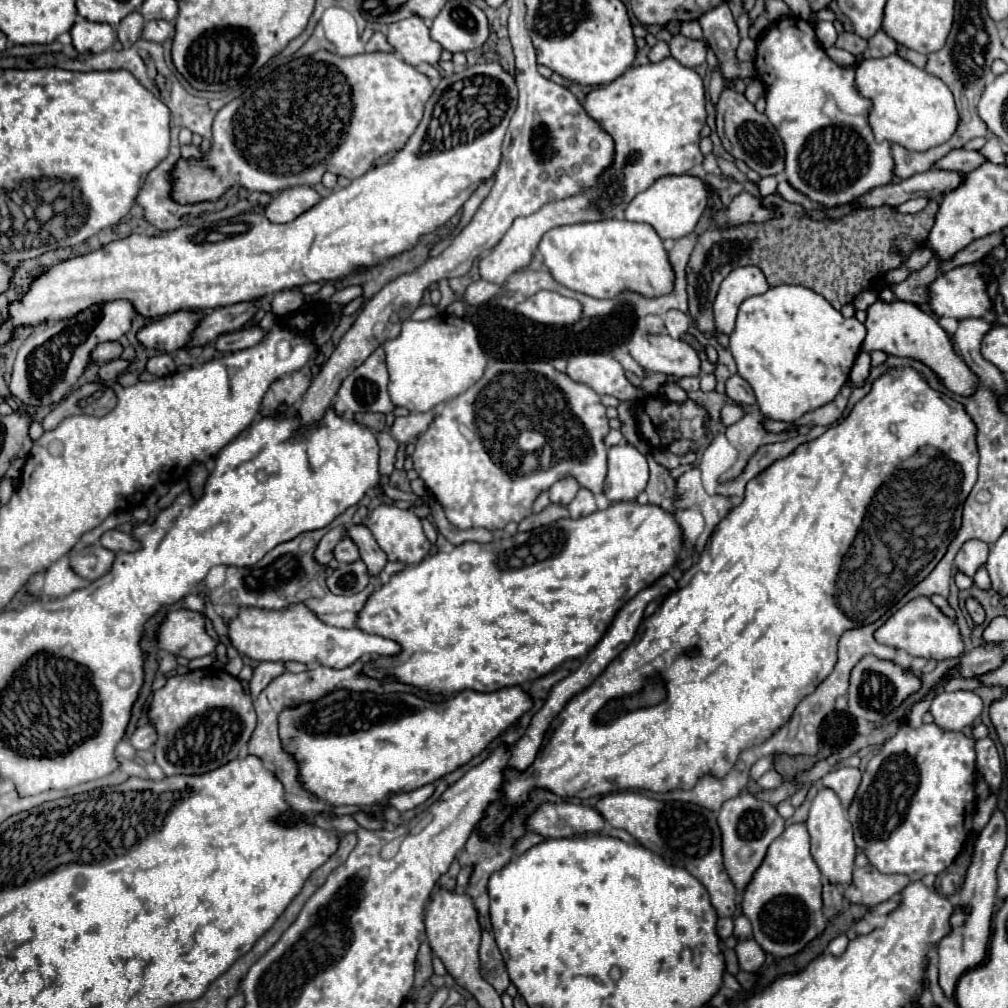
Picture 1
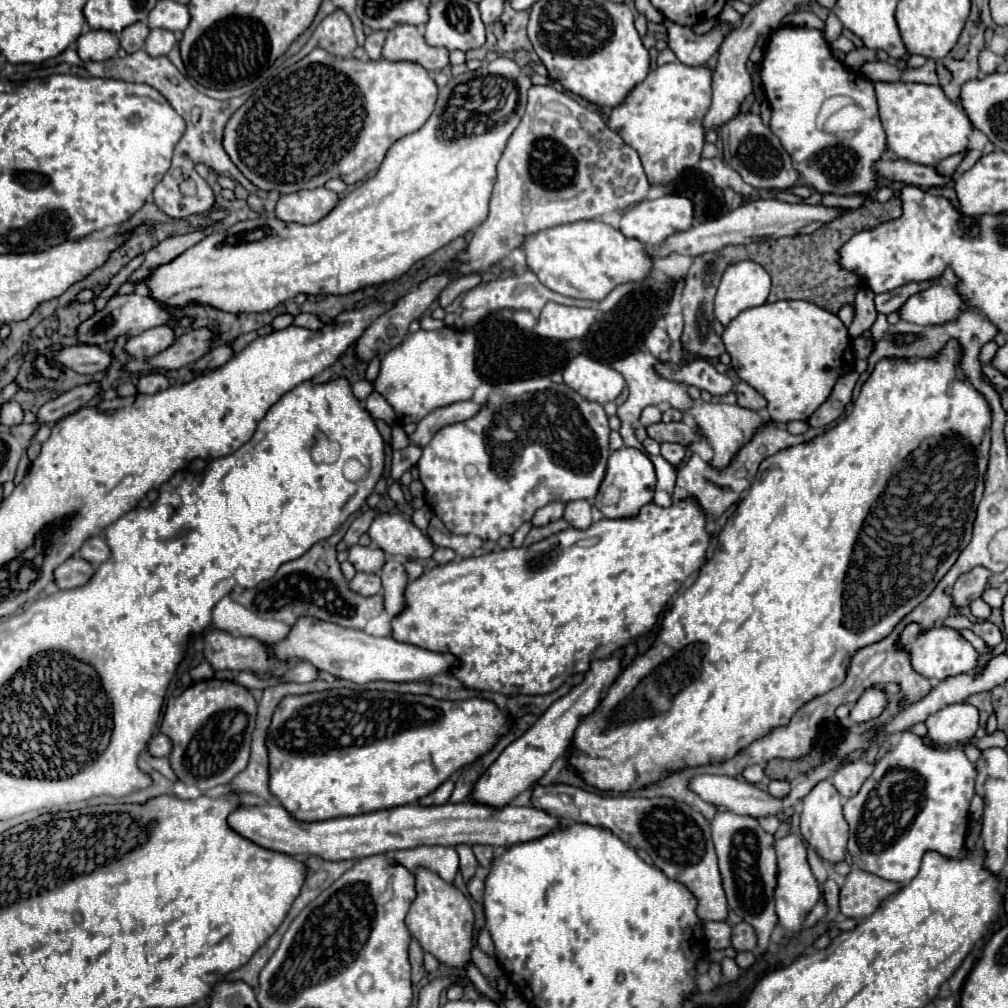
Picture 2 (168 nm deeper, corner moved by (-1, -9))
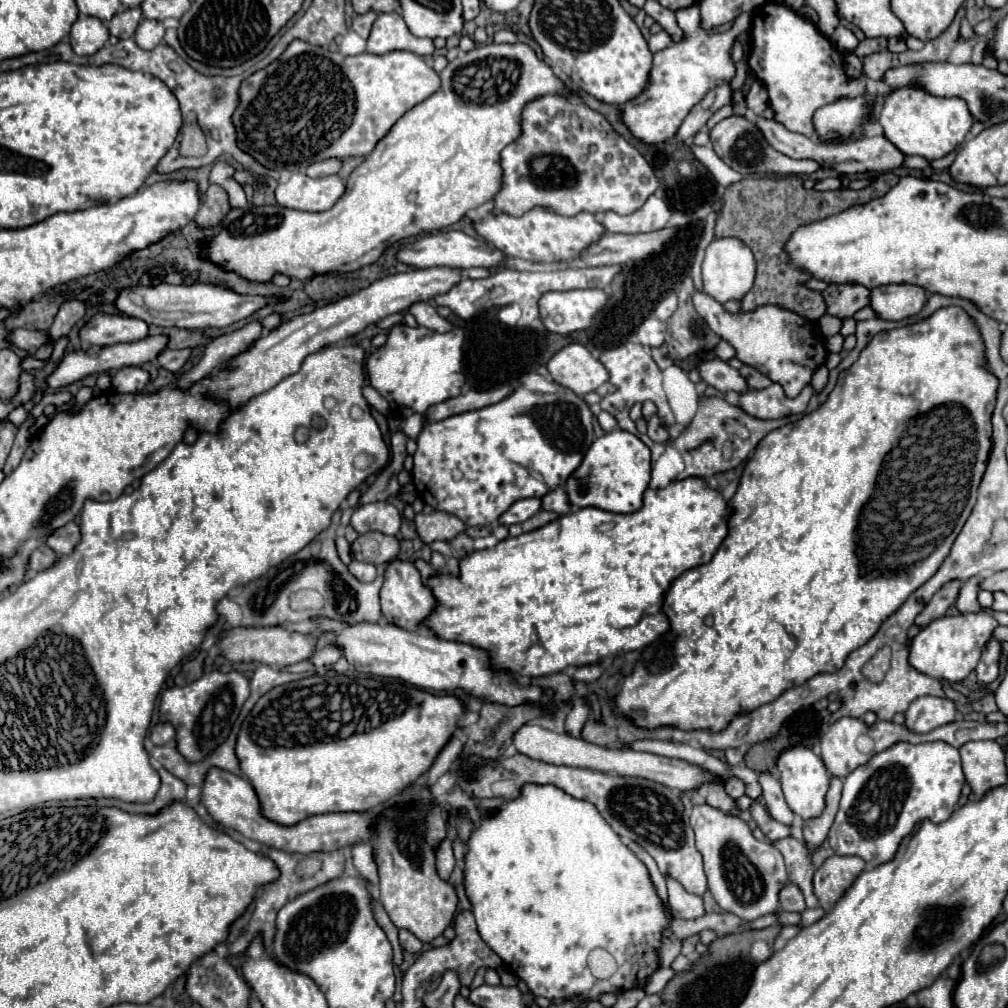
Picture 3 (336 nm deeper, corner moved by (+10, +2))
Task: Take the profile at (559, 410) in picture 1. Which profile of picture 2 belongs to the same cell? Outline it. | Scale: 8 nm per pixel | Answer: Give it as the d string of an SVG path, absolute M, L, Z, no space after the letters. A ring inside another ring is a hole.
M537 376L531 380L519 380L519 382L507 382L507 384L497 384L493 386L485 408L473 416L471 420L459 422L459 424L449 424L447 428L441 428L433 440L423 448L423 456L417 462L419 468L419 480L425 486L425 496L427 496L427 504L433 508L433 512L441 518L441 522L445 524L445 528L449 532L455 534L475 534L481 540L485 540L485 536L489 540L499 540L501 534L513 534L523 522L529 522L531 516L547 506L549 502L571 502L571 500L593 500L595 492L599 490L599 484L603 480L603 472L607 466L607 456L611 454L609 450L609 424L607 424L607 414L603 410L601 404L585 400L583 396L579 396L575 390L567 388L565 384L555 384L551 382L551 378L547 376Z

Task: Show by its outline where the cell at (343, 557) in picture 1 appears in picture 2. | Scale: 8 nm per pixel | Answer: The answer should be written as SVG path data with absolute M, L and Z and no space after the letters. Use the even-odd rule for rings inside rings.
M351 546L349 548L349 562L355 566L355 570L359 572L379 572L385 562L387 556L381 548L375 546Z

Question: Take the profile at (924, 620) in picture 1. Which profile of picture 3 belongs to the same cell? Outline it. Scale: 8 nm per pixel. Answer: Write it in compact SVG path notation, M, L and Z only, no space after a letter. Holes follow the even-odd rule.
M966 613L958 617L940 617L920 629L920 633L910 643L908 661L914 669L924 675L946 679L946 681L962 681L970 671L974 671L984 643L992 637L992 629L998 621L988 613Z

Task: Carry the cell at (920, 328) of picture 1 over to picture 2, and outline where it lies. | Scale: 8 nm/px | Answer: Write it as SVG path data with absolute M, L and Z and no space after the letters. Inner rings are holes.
M855 338L851 344L853 344L853 350L855 350L857 358L867 358L871 354L873 342L869 338Z

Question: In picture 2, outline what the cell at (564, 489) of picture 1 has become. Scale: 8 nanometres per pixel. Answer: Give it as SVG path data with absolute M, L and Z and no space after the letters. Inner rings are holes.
M551 502L551 504L543 506L543 508L539 508L535 512L535 516L531 518L531 524L533 526L543 526L543 524L555 522L555 520L559 520L563 516L563 508L565 508L563 502Z

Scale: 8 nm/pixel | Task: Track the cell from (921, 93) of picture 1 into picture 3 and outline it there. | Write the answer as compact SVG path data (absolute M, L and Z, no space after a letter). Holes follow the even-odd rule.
M908 85L898 87L884 97L878 121L884 129L884 137L888 137L888 141L892 141L904 155L920 155L934 161L964 143L974 119L962 99L936 97L920 85Z

